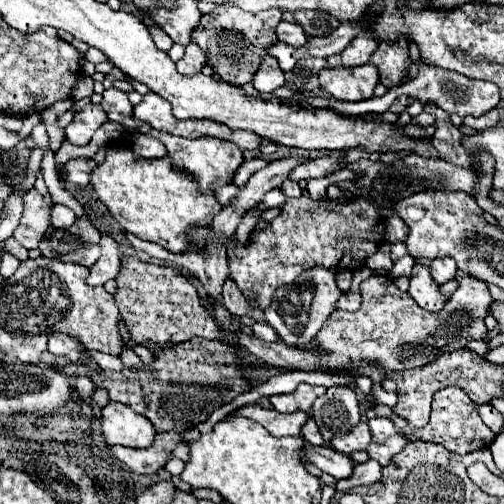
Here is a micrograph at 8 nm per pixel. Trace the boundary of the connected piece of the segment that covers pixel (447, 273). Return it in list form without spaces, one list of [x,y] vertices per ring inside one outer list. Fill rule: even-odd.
[[[449,257],[431,261],[429,269],[431,269],[431,277],[433,277],[439,285],[443,285],[443,283],[447,283],[447,281],[455,279],[455,273],[457,273],[455,261],[453,261],[453,259],[449,259]]]

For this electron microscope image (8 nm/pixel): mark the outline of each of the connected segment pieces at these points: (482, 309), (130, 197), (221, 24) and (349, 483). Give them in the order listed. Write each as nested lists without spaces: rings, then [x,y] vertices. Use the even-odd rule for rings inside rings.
[[[375,273],[361,283],[363,303],[359,311],[347,313],[337,309],[311,345],[319,345],[319,349],[331,353],[323,359],[323,365],[331,369],[355,367],[361,361],[379,363],[387,371],[423,367],[443,353],[467,347],[473,339],[489,337],[489,329],[485,325],[485,317],[489,315],[493,301],[489,287],[469,275],[457,277],[457,283],[459,287],[447,299],[447,305],[439,313],[431,313],[415,305],[415,299],[409,293],[399,291],[389,277]]]
[[[125,145],[107,147],[105,161],[91,173],[91,185],[99,201],[105,203],[109,213],[125,231],[137,235],[139,239],[159,243],[175,253],[189,249],[185,239],[189,225],[211,225],[213,217],[221,211],[216,193],[197,191],[195,181],[189,175],[173,171],[169,157],[139,159]]]
[[[217,5],[215,11],[201,15],[199,29],[193,29],[191,41],[199,45],[207,55],[207,65],[221,75],[223,81],[231,85],[251,83],[255,77],[255,69],[259,69],[267,49],[275,45],[279,39],[275,37],[275,27],[283,21],[283,11],[267,9],[261,13],[247,13],[237,5]]]
[[[369,459],[367,463],[355,465],[351,477],[345,477],[343,481],[337,481],[337,491],[349,491],[357,485],[371,485],[381,479],[381,465]]]

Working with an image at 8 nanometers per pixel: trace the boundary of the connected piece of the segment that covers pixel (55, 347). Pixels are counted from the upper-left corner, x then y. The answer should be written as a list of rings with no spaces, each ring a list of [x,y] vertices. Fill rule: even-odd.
[[[61,333],[51,335],[47,349],[49,349],[53,355],[65,355],[65,357],[69,357],[71,363],[81,363],[79,353],[81,353],[83,347],[81,347],[73,337],[67,337],[67,335],[61,335]]]

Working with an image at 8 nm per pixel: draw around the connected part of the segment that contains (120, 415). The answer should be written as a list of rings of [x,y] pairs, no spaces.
[[[109,403],[101,411],[101,427],[103,437],[111,445],[123,447],[149,447],[153,443],[155,431],[147,417],[135,413],[131,407],[123,403]]]

